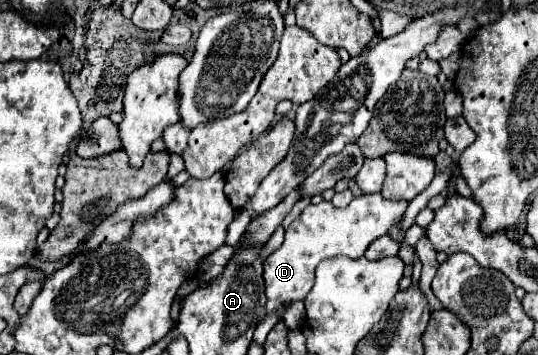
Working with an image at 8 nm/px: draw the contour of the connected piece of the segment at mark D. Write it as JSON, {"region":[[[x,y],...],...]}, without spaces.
{"region":[[[380,193],[356,197],[344,209],[336,209],[330,201],[322,201],[318,205],[310,203],[286,229],[282,247],[264,261],[264,287],[268,297],[266,311],[278,311],[282,315],[292,301],[304,299],[314,285],[314,271],[320,261],[334,255],[360,259],[370,243],[388,235],[390,227],[400,221],[406,207],[408,201],[386,201]]]}

